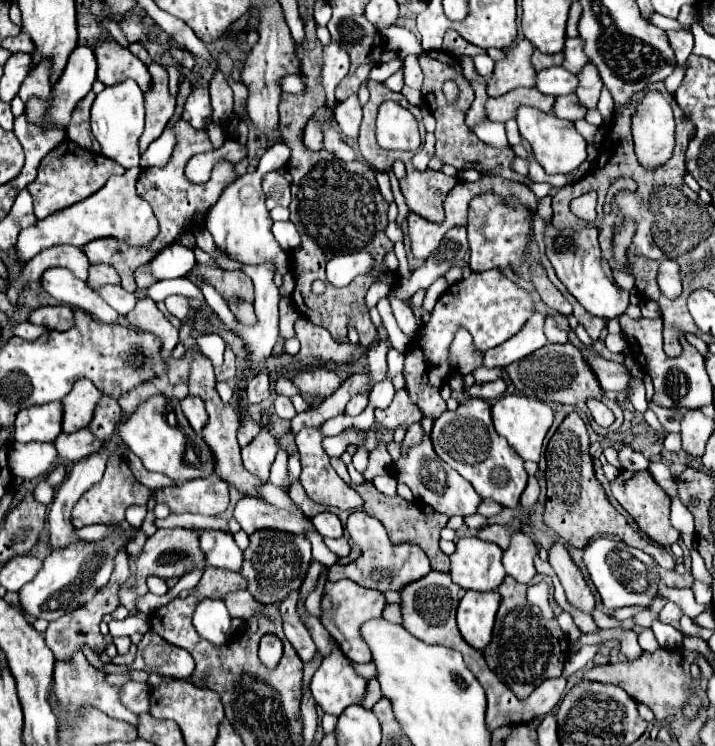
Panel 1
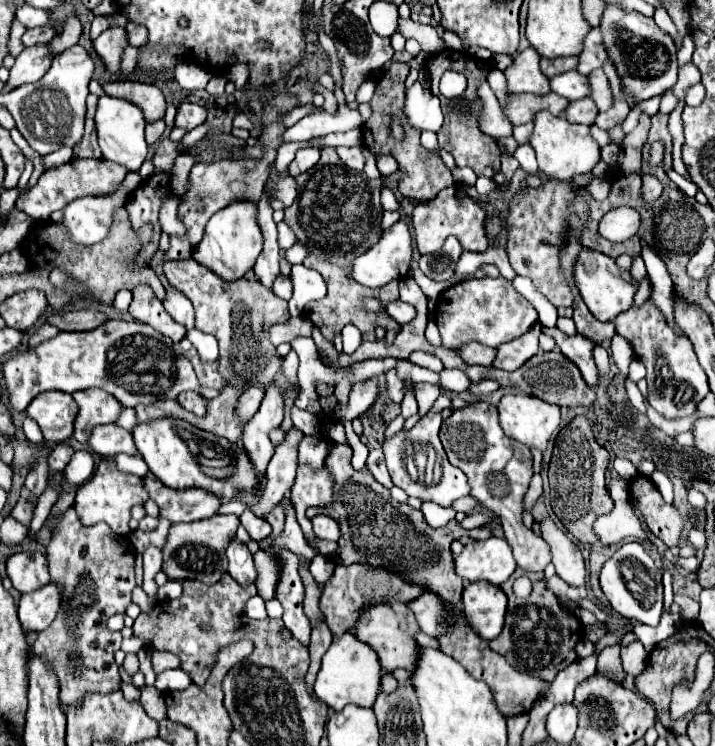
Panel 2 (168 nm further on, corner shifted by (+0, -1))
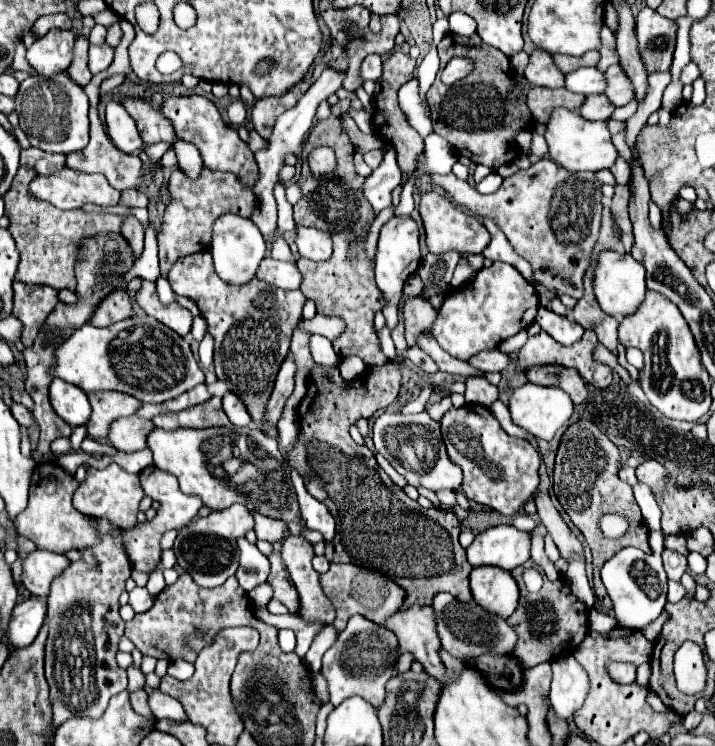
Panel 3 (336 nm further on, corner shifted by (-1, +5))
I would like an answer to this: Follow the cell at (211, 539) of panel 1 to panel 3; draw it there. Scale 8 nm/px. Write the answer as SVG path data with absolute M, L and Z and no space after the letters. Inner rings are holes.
M245 538L237 540L237 546L241 550L239 558L239 568L237 568L237 580L243 590L253 590L255 586L263 584L269 576L269 560L263 556L255 544L247 542Z

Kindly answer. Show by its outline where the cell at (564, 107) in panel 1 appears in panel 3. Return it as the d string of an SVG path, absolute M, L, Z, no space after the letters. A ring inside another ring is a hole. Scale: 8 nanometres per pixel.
M591 94L585 98L581 108L577 110L585 120L609 120L615 106L607 100L605 94Z

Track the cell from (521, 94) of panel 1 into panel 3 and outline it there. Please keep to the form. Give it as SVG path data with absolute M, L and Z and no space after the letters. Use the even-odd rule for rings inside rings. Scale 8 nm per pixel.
M533 86L525 96L525 104L531 110L533 120L539 124L545 124L549 120L549 114L553 108L563 106L567 110L577 110L583 100L585 100L583 94L573 94L567 88L551 90L551 88L539 88L539 86Z

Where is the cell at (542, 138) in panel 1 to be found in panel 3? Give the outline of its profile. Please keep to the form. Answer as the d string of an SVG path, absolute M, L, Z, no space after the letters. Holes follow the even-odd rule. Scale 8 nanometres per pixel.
M555 108L551 112L545 128L547 128L545 140L549 144L551 160L569 172L581 172L581 170L597 172L603 168L611 168L617 158L617 150L611 142L611 134L609 134L605 122L589 122L589 120L577 116L577 112L573 112L573 110Z

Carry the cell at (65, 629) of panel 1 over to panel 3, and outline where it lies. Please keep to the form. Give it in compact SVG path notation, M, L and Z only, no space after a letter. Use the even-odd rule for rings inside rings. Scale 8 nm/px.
M95 518L99 542L83 548L81 558L71 562L51 584L49 636L45 644L45 676L51 688L53 724L59 726L71 716L99 718L111 696L127 690L127 672L117 666L117 642L123 636L125 622L119 616L119 596L125 592L125 580L131 576L121 530L105 518Z

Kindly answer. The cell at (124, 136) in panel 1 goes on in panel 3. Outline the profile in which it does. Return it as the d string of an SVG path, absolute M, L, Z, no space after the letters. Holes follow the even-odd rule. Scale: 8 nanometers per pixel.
M111 100L105 108L105 126L111 142L117 150L125 154L139 154L143 148L143 140L137 132L135 120L123 108L123 104Z

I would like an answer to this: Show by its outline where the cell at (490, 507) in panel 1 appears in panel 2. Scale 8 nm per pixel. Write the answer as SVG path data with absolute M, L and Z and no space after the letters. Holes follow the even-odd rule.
M464 496L464 498L458 498L456 502L452 502L452 508L456 512L464 512L464 514L468 514L474 506L478 506L478 502L474 498L470 498L470 496Z

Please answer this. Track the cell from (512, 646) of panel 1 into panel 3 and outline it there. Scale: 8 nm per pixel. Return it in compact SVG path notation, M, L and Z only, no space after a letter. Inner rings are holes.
M533 560L511 570L511 576L519 584L521 596L519 596L519 606L507 618L507 624L517 632L517 644L513 656L517 656L523 668L533 668L541 662L551 662L559 656L567 656L577 648L577 644L587 636L587 608L583 602L577 600L577 596L573 596L565 578L559 578L557 582L549 582L545 578L543 588L537 594L529 594L521 580L525 568L541 570Z

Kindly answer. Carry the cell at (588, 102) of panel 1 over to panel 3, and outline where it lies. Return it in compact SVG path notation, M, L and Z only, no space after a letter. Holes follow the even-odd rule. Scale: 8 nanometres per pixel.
M609 66L605 72L605 80L607 80L607 88L605 88L605 96L609 98L611 104L615 106L625 106L629 100L633 100L633 86L629 82L629 78L625 76L625 72L621 72L619 66Z

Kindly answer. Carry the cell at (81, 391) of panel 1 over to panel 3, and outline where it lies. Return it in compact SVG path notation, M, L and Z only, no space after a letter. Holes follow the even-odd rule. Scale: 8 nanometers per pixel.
M89 392L91 402L91 418L85 424L87 434L95 440L105 438L109 424L121 416L131 416L141 406L141 402L123 392Z

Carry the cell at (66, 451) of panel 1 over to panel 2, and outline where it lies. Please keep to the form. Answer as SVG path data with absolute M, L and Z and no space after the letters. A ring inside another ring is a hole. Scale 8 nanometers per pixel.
M116 424L96 426L96 430L92 430L92 438L90 438L88 446L92 452L96 452L100 456L116 456L120 452L138 454L132 434Z

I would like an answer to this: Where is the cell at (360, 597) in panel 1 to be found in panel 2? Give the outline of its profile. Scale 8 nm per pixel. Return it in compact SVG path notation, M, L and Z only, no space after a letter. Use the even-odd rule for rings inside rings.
M398 602L388 604L388 606L370 606L368 610L362 610L362 616L360 616L358 624L352 628L352 632L360 640L368 642L378 652L378 658L380 658L380 664L384 670L392 672L396 668L406 668L406 670L416 668L420 648L418 648L414 634L420 632L420 626L408 606L400 606Z

